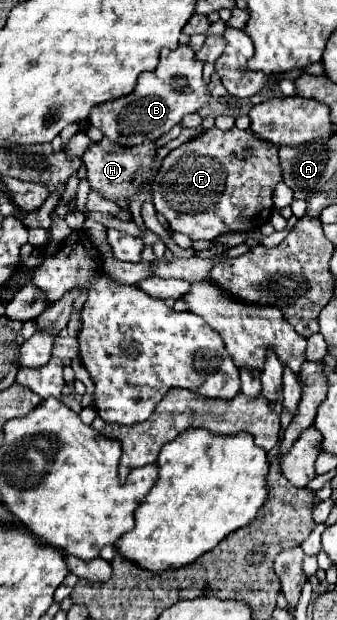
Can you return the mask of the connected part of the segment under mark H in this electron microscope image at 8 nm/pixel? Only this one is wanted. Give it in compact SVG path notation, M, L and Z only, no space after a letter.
M104 138L102 142L96 142L96 144L92 144L86 150L84 156L82 156L82 160L84 160L86 168L88 168L86 176L88 176L90 188L96 190L96 192L100 192L104 198L116 202L118 198L128 200L130 196L134 196L140 190L146 174L152 168L154 156L156 156L154 142L144 142L142 146L124 148L124 146L118 146L118 144L110 142L108 138Z

